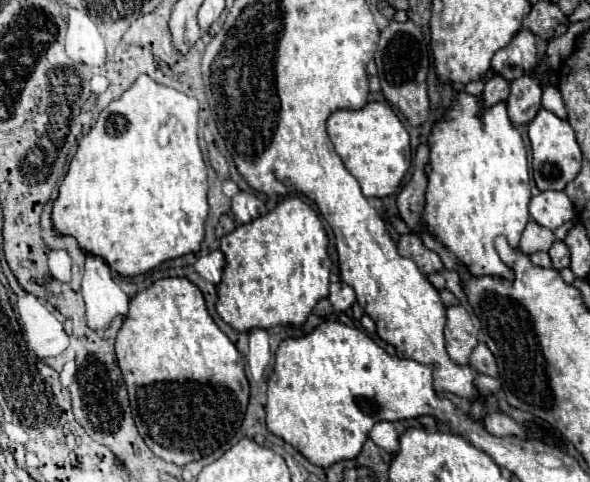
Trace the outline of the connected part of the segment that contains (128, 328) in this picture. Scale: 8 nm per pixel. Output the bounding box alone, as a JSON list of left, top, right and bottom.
[115,278,249,466]

